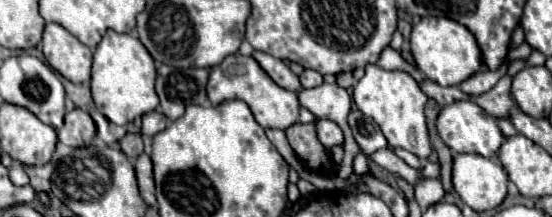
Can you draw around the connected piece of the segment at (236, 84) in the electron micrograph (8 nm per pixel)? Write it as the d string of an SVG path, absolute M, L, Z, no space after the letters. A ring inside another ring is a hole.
M231 54L219 66L213 66L211 74L209 74L209 82L207 82L207 98L211 100L213 106L219 106L225 100L243 100L243 102L247 102L251 112L255 114L255 120L263 128L285 130L285 128L289 128L291 124L295 124L299 120L297 94L277 86L265 74L265 70L259 66L259 62L253 56Z

